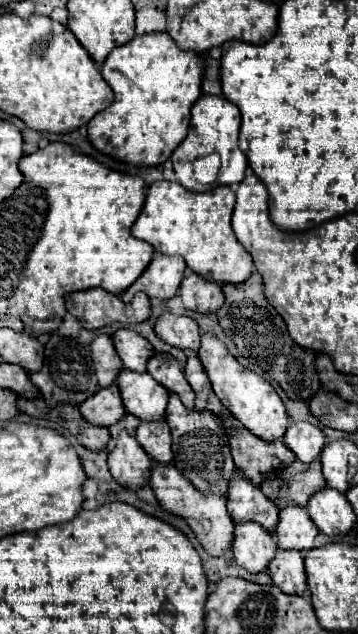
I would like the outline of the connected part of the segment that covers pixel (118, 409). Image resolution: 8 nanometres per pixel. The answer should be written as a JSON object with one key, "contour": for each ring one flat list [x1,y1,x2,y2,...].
{"contour":[[116,384,108,386,108,388,102,388,98,390,92,398,88,398,82,406,80,406,80,412,86,420,90,420,92,424,98,424,98,426,112,426,116,424,118,420,124,418,126,414,126,408,122,404,122,398,120,398,120,390]]}

